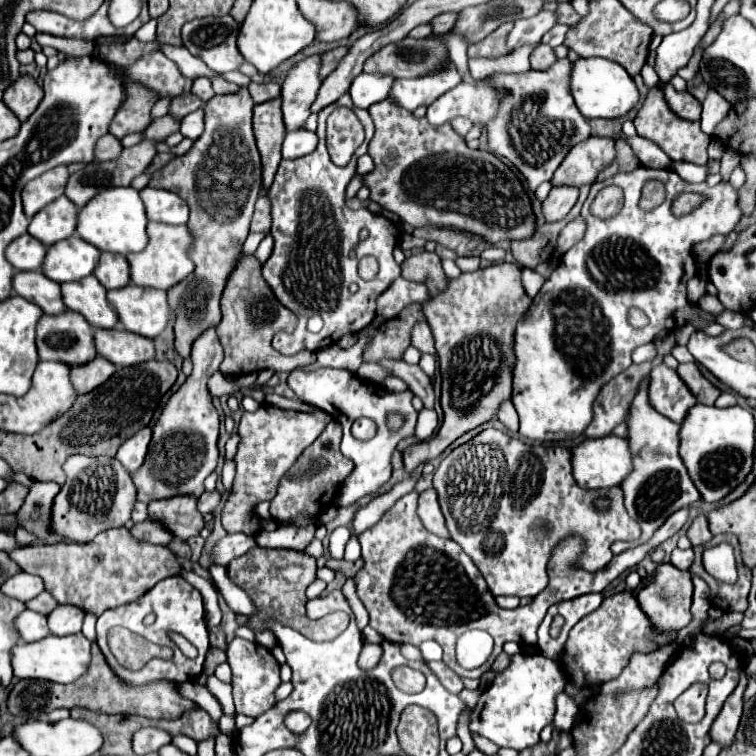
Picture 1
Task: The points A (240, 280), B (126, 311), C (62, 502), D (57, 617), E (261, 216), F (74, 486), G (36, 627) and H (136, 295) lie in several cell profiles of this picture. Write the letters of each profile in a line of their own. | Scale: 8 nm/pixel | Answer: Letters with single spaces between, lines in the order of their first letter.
A
B H
C F
D
E
G

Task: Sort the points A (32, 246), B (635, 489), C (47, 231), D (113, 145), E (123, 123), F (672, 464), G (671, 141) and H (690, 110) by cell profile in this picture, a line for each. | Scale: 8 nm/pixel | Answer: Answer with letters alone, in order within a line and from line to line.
A
B F
C
D
E
G
H

